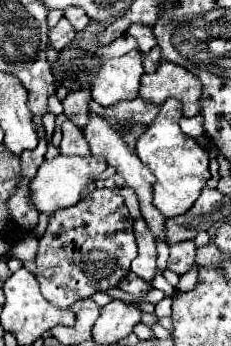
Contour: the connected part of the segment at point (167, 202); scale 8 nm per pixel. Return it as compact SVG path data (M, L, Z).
M168 98L156 116L156 120L146 128L146 132L136 142L136 154L156 176L152 186L154 206L162 212L164 218L174 218L186 212L194 200L200 196L206 186L208 172L208 150L204 150L194 138L182 134L178 122L182 118L182 104L176 98Z

